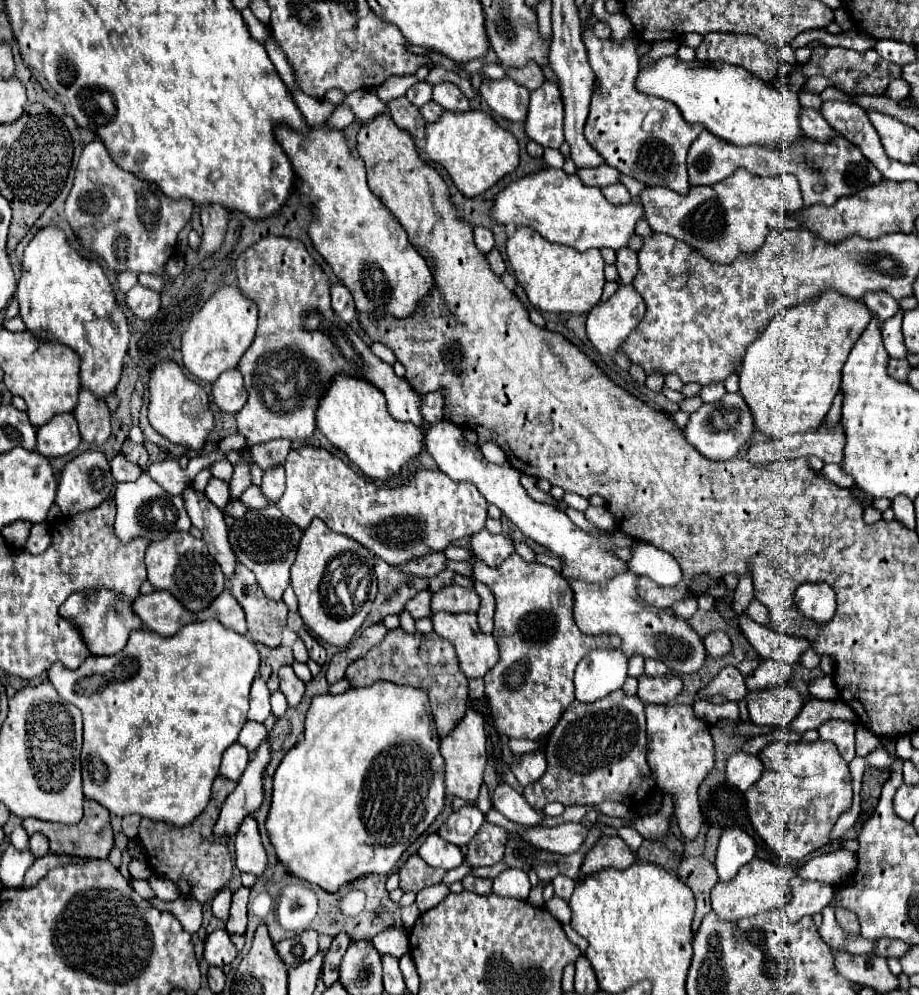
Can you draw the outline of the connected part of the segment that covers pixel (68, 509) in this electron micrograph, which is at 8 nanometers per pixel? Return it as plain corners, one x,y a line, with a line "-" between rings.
84,451
64,467
60,483
58,483
56,505
60,507
62,515
66,515
66,517
72,517
72,515
82,513
86,509
94,509
112,493
112,483
114,483
114,477
110,473
110,463
104,457
104,453

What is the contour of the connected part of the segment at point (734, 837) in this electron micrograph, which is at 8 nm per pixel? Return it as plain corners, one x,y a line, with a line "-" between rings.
726,829
720,837
718,853
716,853
716,861
714,861
718,877
722,881
730,881
734,877
734,873
738,873
738,869
754,857
756,857
754,839
748,833
744,833
742,829

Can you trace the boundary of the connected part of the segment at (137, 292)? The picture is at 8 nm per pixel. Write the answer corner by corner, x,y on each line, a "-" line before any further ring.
138,283
126,293
126,303
128,303
128,309
136,317
150,319
160,309
160,293
156,293
156,291
152,291
152,289

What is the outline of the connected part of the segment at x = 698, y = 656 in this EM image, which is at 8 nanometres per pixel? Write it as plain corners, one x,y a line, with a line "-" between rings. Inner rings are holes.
620,573
614,579
598,585
586,581
570,581
574,593
574,619
580,631
588,635
598,633
618,633
624,641
622,651
630,659
632,655
642,655
644,659
660,659
676,673
694,673
704,663
704,643
686,619
678,617
672,609
658,609
636,593
638,575

